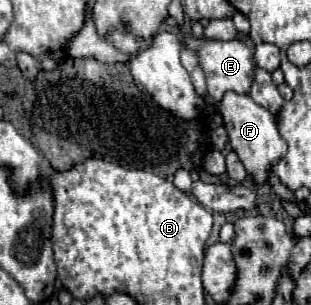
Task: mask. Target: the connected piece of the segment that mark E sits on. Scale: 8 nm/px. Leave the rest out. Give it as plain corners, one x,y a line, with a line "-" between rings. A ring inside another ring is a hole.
187,33
183,37
183,47
187,47
193,53
197,53
199,65
205,71
207,91
215,101
219,101
227,91
249,93
249,87
253,83
255,59
253,59
251,49
243,41
239,41
239,39
235,39
235,41
219,41
219,39
207,39
205,35
195,37
195,35

